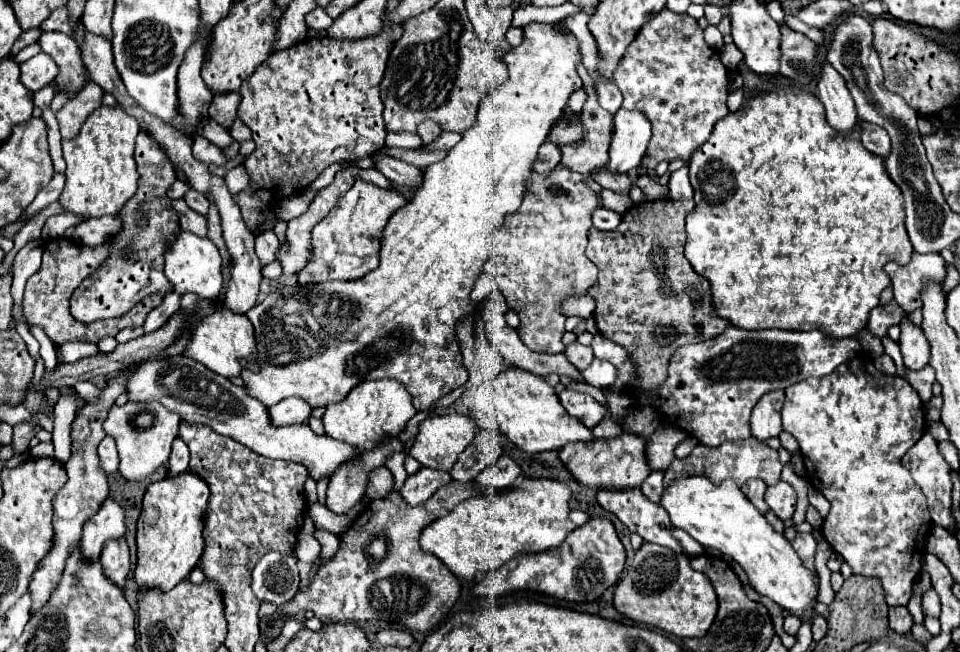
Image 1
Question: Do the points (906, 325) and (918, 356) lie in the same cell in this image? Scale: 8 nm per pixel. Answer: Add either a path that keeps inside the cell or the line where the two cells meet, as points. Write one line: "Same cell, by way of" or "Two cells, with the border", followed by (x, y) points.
Same cell, by way of (912, 350)

